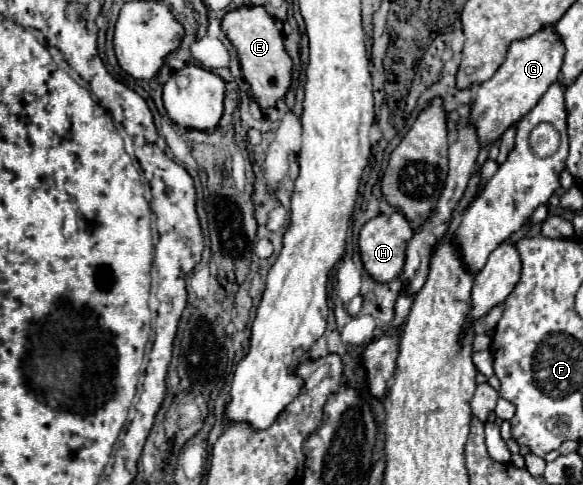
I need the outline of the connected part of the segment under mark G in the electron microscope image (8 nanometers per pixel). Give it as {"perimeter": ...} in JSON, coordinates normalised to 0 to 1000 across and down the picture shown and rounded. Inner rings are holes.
{"perimeter":[[[935,54],[931,62],[925,62],[921,70],[901,78],[901,82],[887,82],[873,95],[870,103],[870,120],[866,128],[856,136],[856,144],[846,153],[842,165],[828,169],[808,210],[808,227],[804,227],[804,239],[801,239],[801,256],[815,264],[815,276],[818,276],[818,289],[825,301],[842,301],[846,293],[852,293],[859,285],[859,276],[873,264],[873,260],[883,260],[918,214],[921,206],[935,194],[935,186],[959,165],[959,144],[962,144],[962,128],[966,128],[966,111],[969,111],[969,99],[959,82],[959,74],[952,70],[952,58],[949,54]]]}

